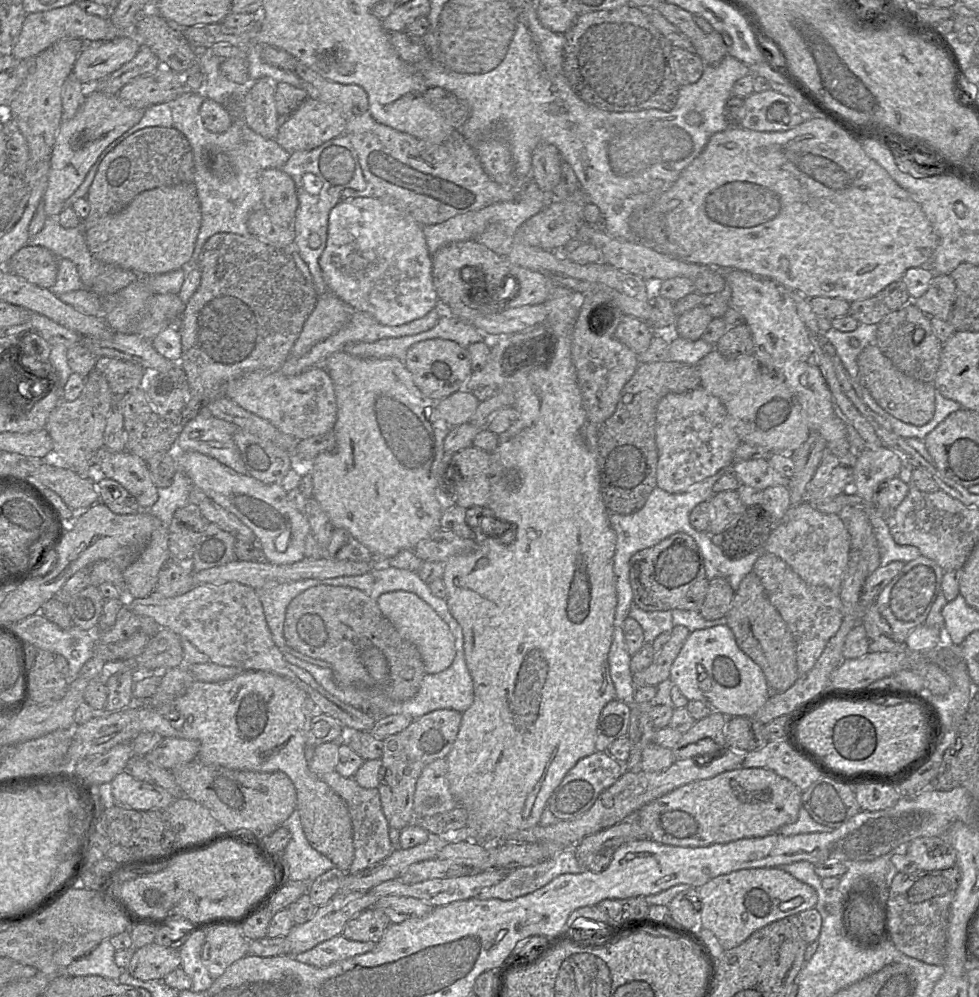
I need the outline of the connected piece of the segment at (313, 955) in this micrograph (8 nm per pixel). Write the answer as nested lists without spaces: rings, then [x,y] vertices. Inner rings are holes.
[[[341,934],[326,940],[305,952],[294,955],[301,963],[318,968],[372,951],[377,943],[360,942],[345,938]]]

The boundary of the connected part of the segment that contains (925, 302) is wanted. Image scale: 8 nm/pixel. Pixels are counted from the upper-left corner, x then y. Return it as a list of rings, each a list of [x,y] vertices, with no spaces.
[[[934,275],[926,292],[911,302],[930,318],[946,321],[956,299],[956,285],[950,275]]]

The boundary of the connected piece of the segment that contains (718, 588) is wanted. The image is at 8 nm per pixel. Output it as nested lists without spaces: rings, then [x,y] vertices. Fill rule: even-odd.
[[[722,577],[709,580],[708,589],[699,609],[700,615],[706,620],[716,620],[728,613],[735,591],[729,582]]]

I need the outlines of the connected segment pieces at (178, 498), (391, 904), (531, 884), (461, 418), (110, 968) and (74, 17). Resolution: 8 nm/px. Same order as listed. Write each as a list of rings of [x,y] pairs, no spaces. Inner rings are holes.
[[[178,470],[170,486],[158,488],[157,502],[149,509],[143,509],[143,511],[147,511],[158,518],[162,526],[168,528],[175,511],[189,505],[189,493],[192,486],[186,474]]]
[[[394,895],[380,898],[372,907],[382,910],[394,924],[426,916],[434,908],[417,898]]]
[[[566,848],[556,856],[536,865],[518,867],[497,884],[483,888],[476,896],[481,900],[497,898],[513,900],[545,886],[564,873],[581,873],[586,870],[579,864],[573,848]]]
[[[456,391],[437,402],[437,410],[452,427],[469,423],[475,413],[479,400],[470,392]]]
[[[106,939],[89,954],[71,962],[60,975],[101,976],[105,979],[118,980],[124,970],[116,965],[115,953],[111,941]]]
[[[74,3],[49,11],[26,14],[21,32],[8,52],[14,58],[21,60],[36,57],[63,38],[79,38],[85,43],[100,43],[119,37],[119,30],[108,17],[102,18],[88,14],[77,3]]]

